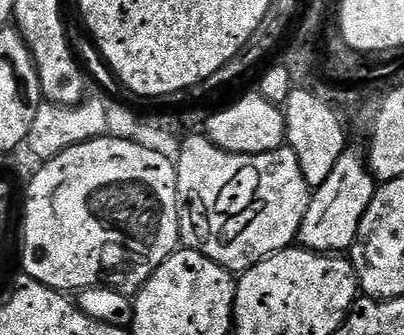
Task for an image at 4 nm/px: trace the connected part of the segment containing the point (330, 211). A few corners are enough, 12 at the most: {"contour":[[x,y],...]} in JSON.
{"contour":[[345,149],[311,192],[305,251],[344,253],[374,197],[366,159]]}

